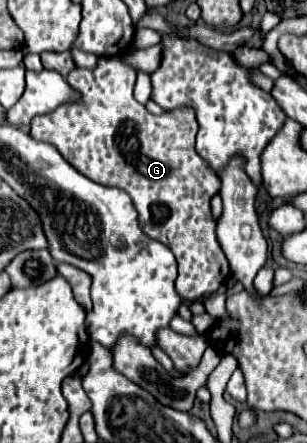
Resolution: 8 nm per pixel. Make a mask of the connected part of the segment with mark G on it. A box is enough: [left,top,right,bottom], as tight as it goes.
[31,56,231,302]

